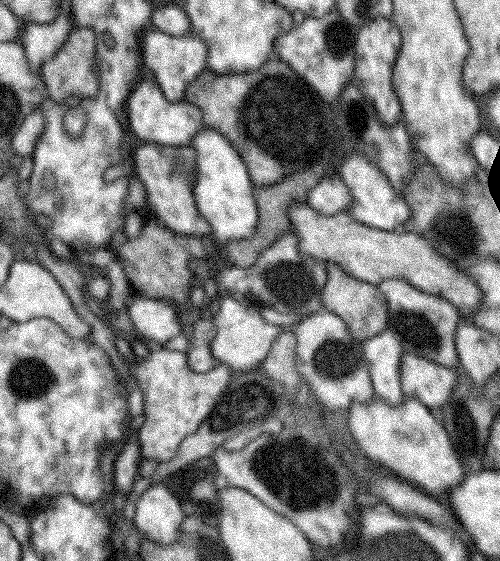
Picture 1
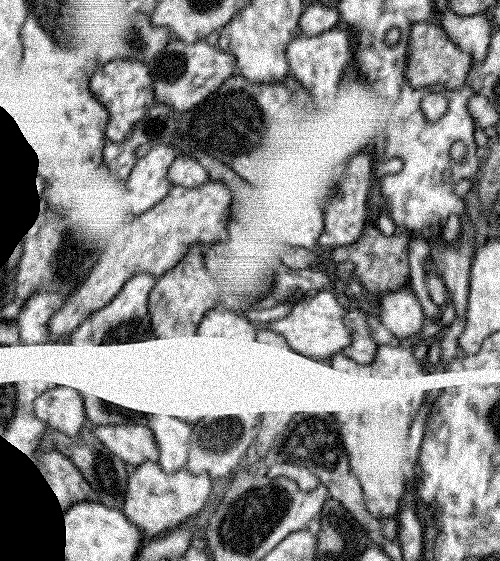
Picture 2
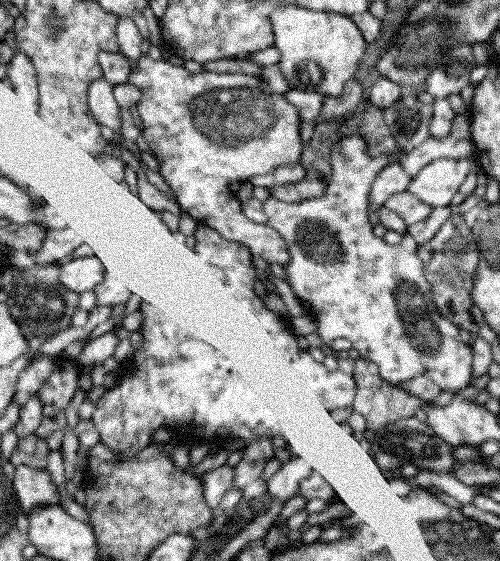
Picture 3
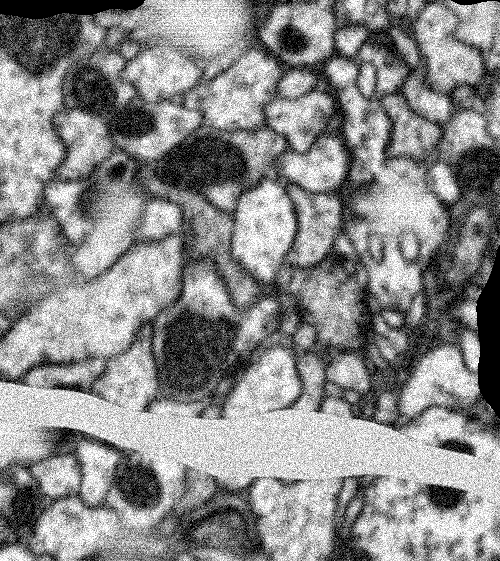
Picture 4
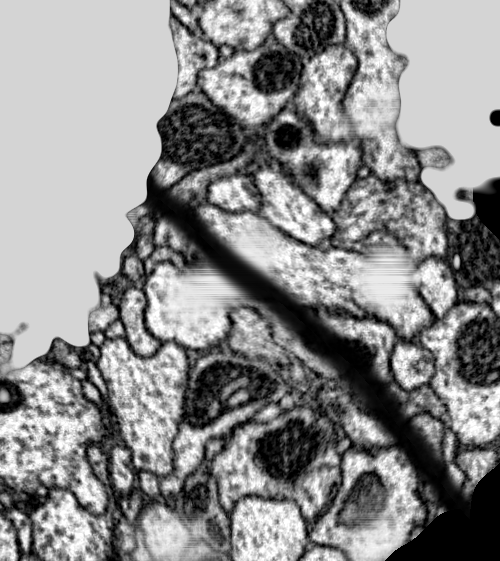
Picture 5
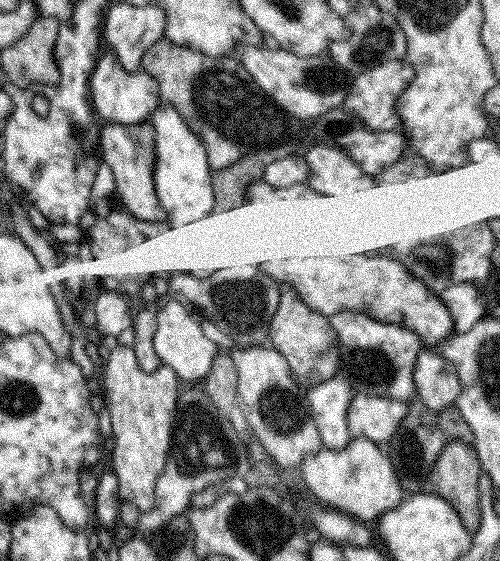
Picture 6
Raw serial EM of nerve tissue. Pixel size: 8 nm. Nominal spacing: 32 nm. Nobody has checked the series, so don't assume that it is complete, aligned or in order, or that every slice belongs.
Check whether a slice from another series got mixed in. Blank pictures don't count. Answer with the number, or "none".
3

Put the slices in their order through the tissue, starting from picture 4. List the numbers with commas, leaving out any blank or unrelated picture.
4, 5, 6, 1, 2

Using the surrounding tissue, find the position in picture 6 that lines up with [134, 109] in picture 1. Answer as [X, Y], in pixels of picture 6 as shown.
[97, 88]

